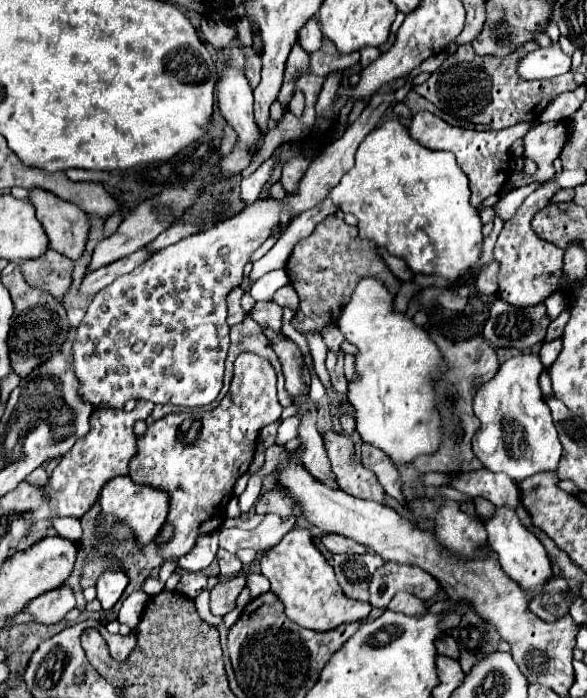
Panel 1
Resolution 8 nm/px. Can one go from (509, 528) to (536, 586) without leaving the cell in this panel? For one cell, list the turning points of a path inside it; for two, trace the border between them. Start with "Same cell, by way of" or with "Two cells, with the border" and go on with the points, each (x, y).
Same cell, by way of (540, 574)

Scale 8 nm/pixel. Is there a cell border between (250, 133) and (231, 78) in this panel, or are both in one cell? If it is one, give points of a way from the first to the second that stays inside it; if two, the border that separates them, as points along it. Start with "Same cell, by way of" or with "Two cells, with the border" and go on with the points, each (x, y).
Same cell, by way of (239, 106)

